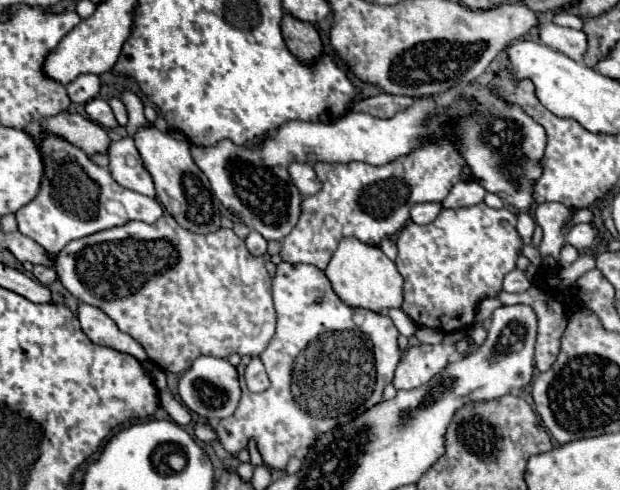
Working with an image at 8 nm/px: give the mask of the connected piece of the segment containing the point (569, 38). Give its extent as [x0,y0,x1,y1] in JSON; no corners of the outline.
[540,24,588,60]

